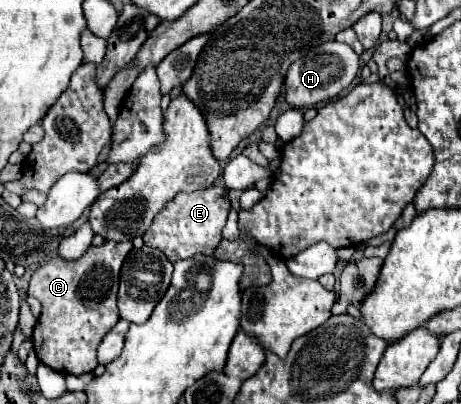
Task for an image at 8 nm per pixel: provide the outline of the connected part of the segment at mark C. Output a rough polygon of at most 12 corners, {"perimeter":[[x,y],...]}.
{"perimeter":[[132,242],[48,260],[28,294],[42,314],[38,360],[60,374],[98,366],[120,320],[118,274]]}

